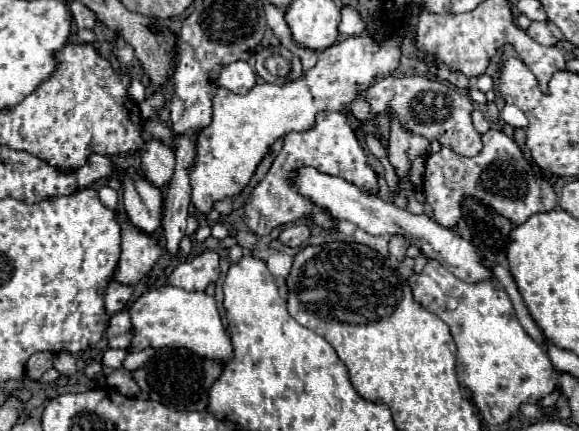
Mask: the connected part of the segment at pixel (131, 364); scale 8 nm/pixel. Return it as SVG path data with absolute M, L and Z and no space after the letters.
M144 349L144 351L138 351L138 353L128 353L126 355L126 359L124 359L124 369L128 369L128 371L136 371L136 369L140 369L150 357L154 357L154 349Z

